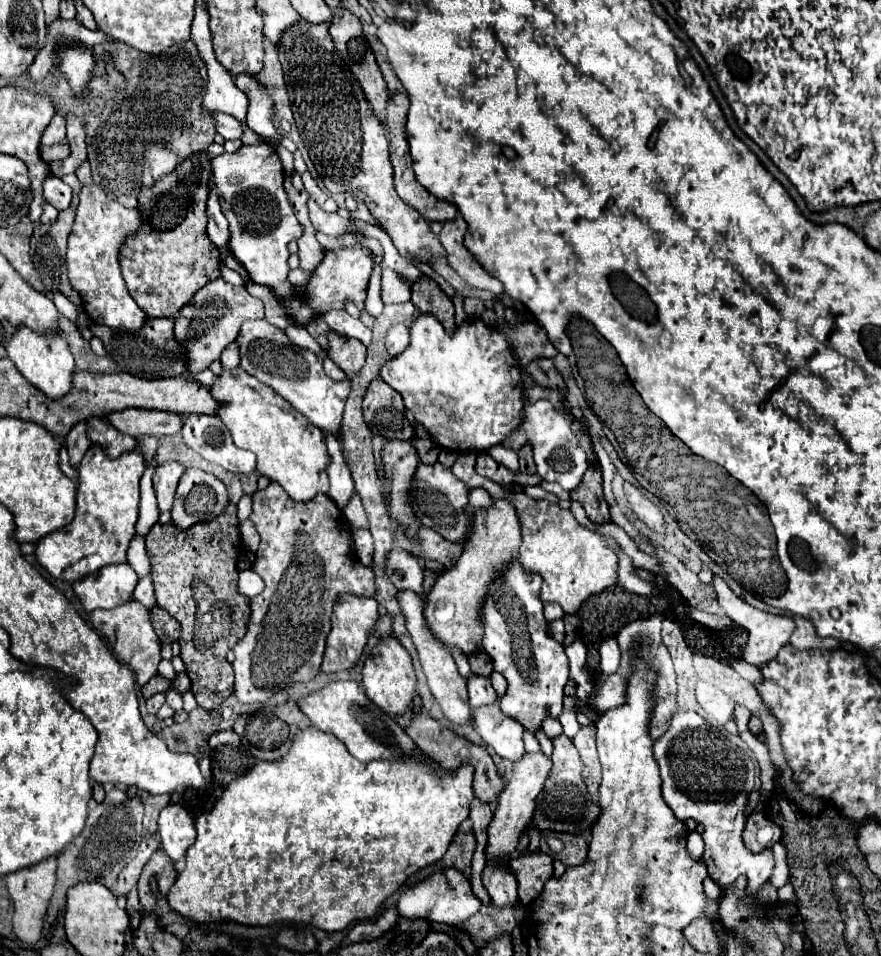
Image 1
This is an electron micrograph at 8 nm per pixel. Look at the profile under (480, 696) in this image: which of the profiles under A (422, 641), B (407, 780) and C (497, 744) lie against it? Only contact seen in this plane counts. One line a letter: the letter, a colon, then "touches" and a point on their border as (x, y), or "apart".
A: touches (467, 695)
B: apart
C: touches (486, 706)

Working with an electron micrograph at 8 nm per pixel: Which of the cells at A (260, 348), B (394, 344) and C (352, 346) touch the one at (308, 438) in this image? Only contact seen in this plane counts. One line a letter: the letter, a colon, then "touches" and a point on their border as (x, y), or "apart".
A: touches (283, 398)
B: apart
C: apart

